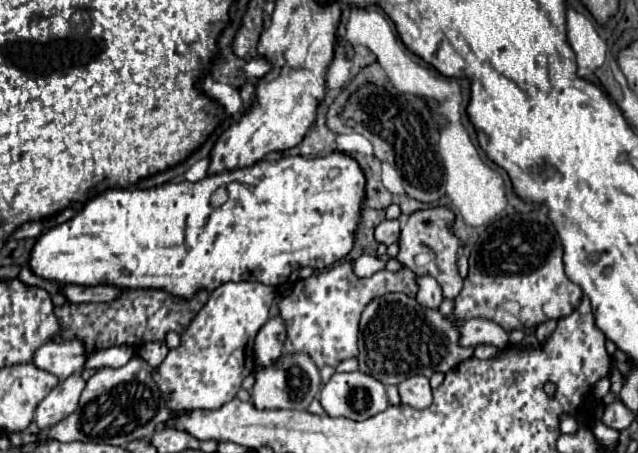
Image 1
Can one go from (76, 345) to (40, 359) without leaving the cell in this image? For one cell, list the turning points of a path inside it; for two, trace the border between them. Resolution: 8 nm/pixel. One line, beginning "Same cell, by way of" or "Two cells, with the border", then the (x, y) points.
Same cell, by way of (44, 352)

